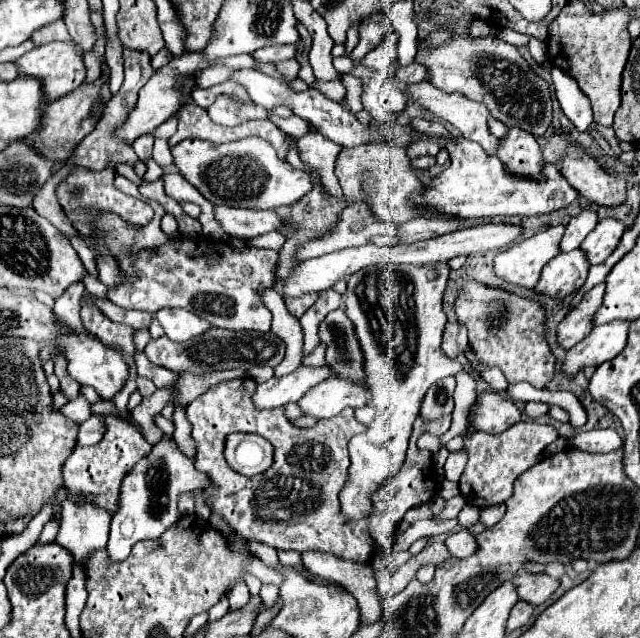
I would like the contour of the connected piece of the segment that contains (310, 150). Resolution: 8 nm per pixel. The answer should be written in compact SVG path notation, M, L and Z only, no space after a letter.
M309 131L307 135L303 135L299 141L297 141L297 147L299 147L299 157L317 169L317 173L321 175L321 181L323 185L327 187L327 191L339 199L341 203L345 201L343 199L343 191L341 191L341 185L337 181L337 177L333 175L333 167L335 167L335 157L339 155L341 151L341 145L335 145L331 143L329 139L323 139L323 135L319 133L313 133Z

